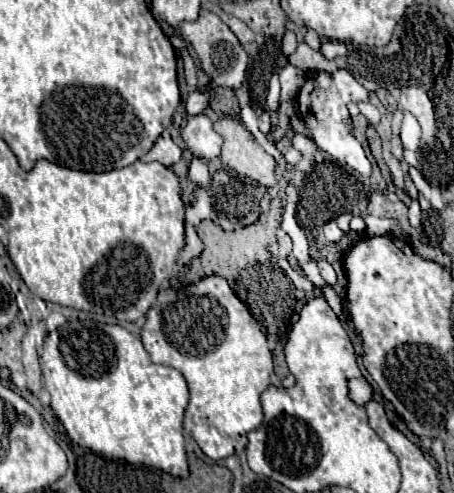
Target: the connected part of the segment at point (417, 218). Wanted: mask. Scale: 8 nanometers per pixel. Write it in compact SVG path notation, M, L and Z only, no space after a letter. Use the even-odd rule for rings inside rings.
M412 200L408 207L408 219L413 227L420 227L422 224L422 210L418 200Z

